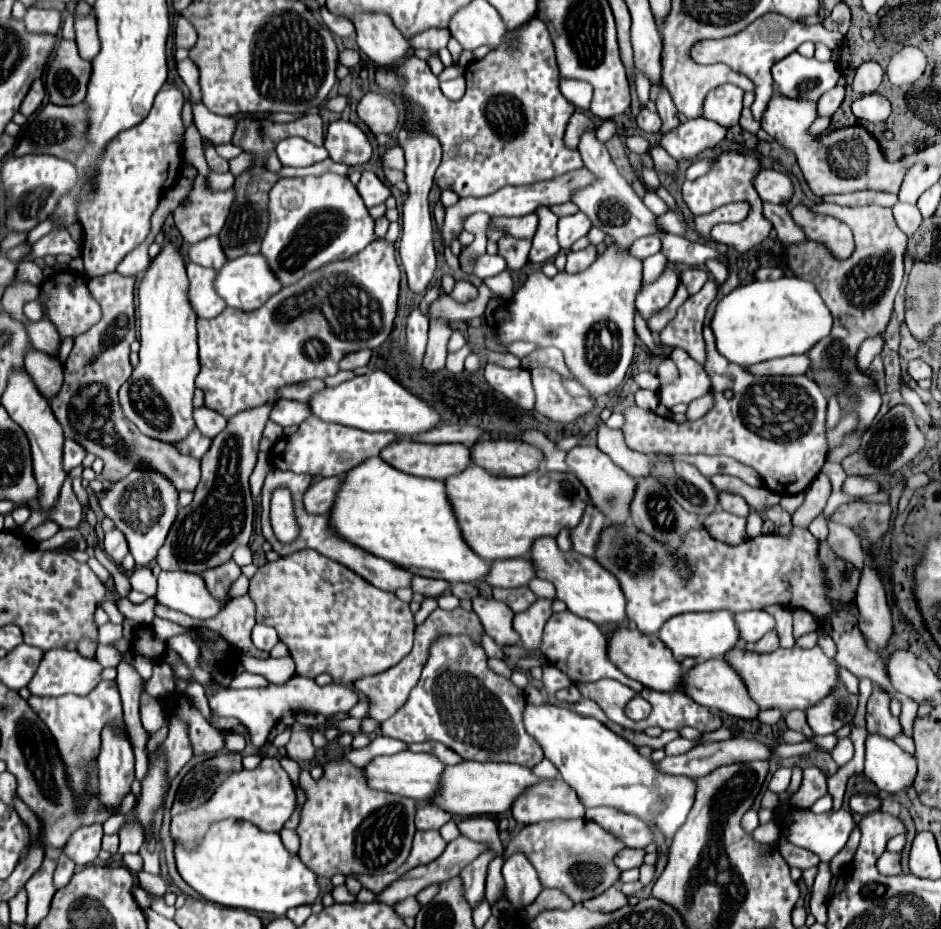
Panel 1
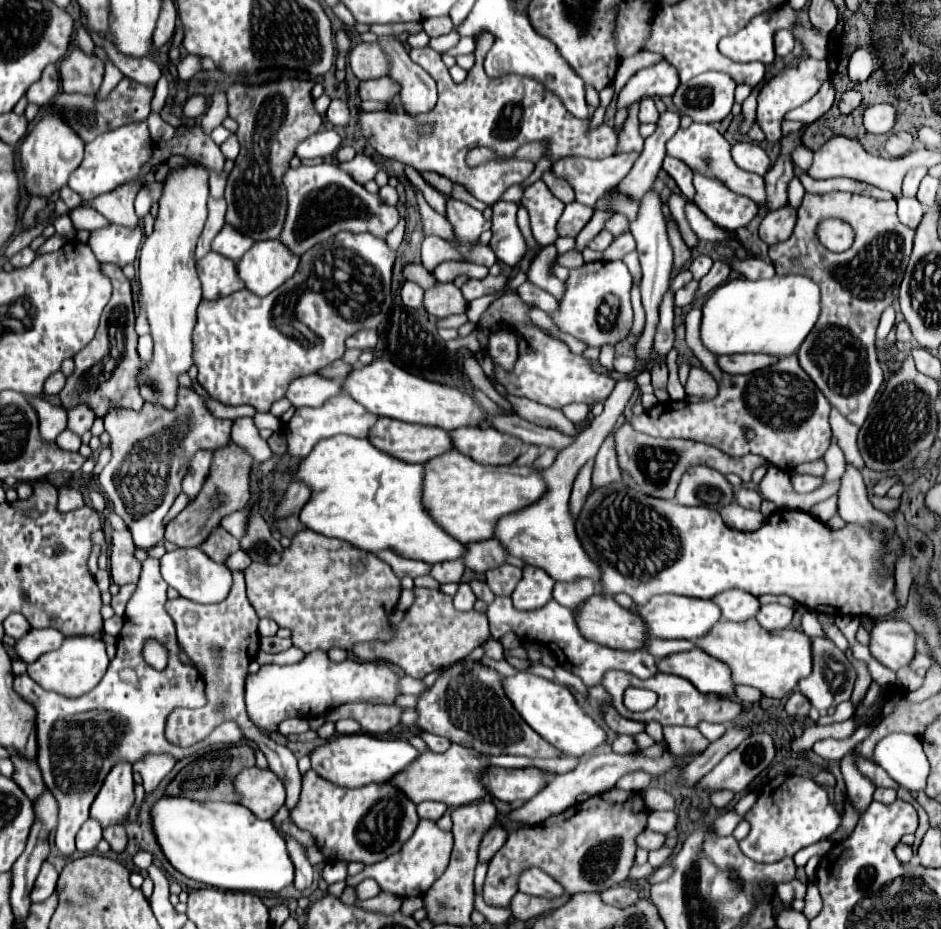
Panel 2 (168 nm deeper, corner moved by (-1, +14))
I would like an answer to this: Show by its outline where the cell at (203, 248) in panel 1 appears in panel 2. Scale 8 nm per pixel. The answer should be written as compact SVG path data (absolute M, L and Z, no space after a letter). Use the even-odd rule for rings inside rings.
M223 226L221 232L213 238L211 242L211 250L229 258L229 260L239 260L247 248L251 248L251 238L243 238L243 234L239 234L237 230L231 230L231 226Z

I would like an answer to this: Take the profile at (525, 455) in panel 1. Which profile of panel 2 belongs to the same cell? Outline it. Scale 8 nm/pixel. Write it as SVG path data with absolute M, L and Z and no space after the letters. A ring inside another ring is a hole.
M461 426L449 434L455 442L455 448L479 464L513 464L523 448L523 442L519 438L501 434L495 428ZM501 444L513 444L513 450L501 456Z

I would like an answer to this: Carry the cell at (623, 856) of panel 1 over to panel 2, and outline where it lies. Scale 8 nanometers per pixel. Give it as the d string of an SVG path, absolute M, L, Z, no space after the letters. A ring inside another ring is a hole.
M643 830L637 836L637 848L643 848L643 850L657 850L663 846L663 842L665 842L665 834L655 834L651 830Z

